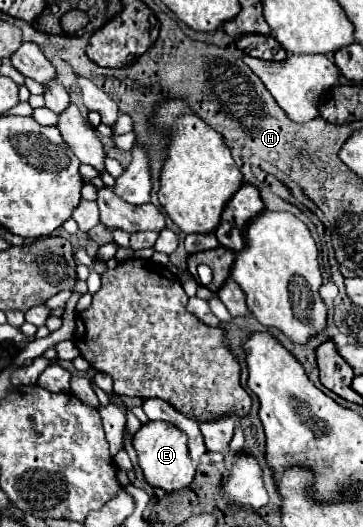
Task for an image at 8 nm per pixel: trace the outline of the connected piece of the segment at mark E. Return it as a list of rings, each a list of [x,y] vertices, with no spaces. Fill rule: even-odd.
[[[147,421],[141,425],[141,429],[133,435],[133,447],[137,451],[139,467],[143,469],[145,481],[153,487],[159,487],[163,491],[177,491],[189,487],[189,483],[195,477],[195,467],[189,457],[189,445],[185,439],[185,433],[173,427],[167,421]]]

